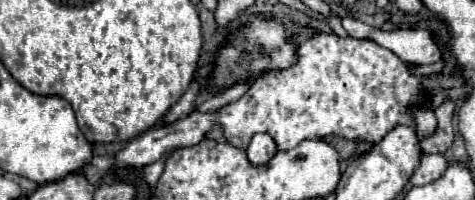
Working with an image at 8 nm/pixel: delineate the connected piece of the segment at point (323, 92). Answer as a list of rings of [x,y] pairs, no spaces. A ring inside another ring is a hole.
[[[320,33],[318,37],[312,37],[304,41],[298,47],[298,59],[294,65],[288,69],[274,69],[264,73],[250,89],[248,93],[238,99],[236,103],[224,105],[222,109],[214,113],[198,113],[194,111],[190,117],[176,121],[174,125],[168,127],[152,127],[146,133],[142,133],[138,139],[130,141],[124,145],[114,155],[114,163],[118,169],[122,167],[146,167],[154,161],[158,161],[166,151],[178,149],[178,147],[192,147],[204,139],[204,135],[210,131],[212,125],[222,125],[226,139],[240,149],[246,149],[250,139],[256,133],[268,133],[278,151],[288,151],[294,149],[304,139],[322,139],[326,135],[338,135],[342,139],[350,141],[368,141],[368,143],[378,143],[390,129],[396,125],[410,125],[414,127],[414,121],[410,117],[412,107],[422,105],[422,85],[420,77],[412,77],[408,73],[408,63],[400,61],[394,53],[388,49],[382,49],[380,45],[374,45],[374,41],[360,41],[352,37],[338,37],[334,33]]]

